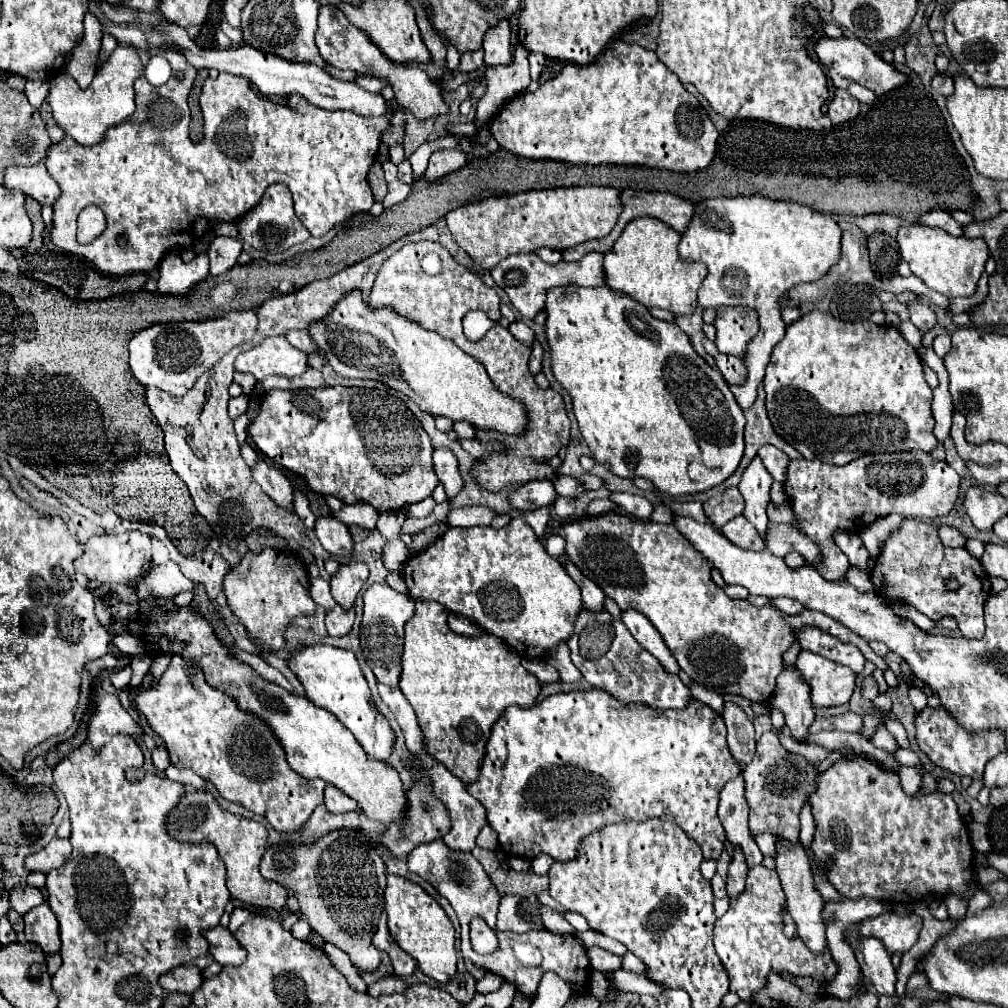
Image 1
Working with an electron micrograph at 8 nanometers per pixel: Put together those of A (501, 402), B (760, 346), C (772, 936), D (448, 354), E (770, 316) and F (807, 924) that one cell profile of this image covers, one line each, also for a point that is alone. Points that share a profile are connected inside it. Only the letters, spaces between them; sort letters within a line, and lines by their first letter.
A D
B E
C
F

